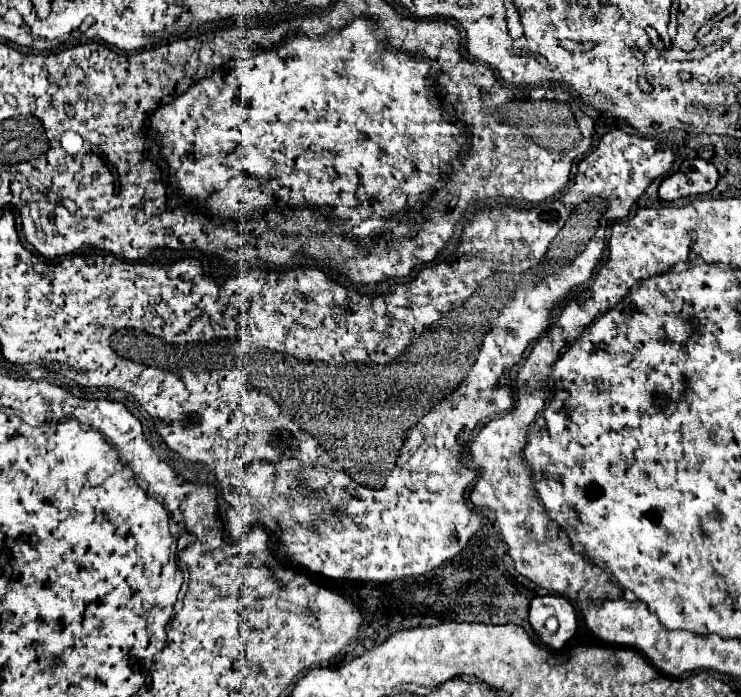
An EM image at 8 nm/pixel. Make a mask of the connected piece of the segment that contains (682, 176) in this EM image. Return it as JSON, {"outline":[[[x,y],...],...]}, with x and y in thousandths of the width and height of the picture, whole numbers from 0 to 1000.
{"outline":[[[927,228],[919,242],[895,257],[889,268],[889,283],[897,288],[911,288],[930,280],[957,277],[968,265],[970,248],[962,234],[951,228]]]}

